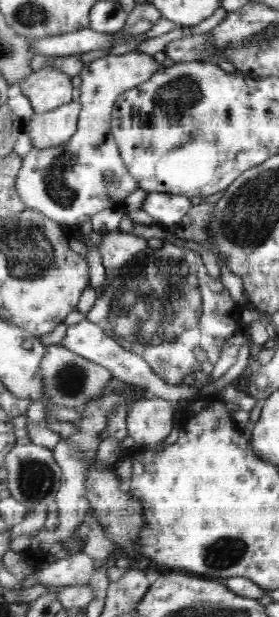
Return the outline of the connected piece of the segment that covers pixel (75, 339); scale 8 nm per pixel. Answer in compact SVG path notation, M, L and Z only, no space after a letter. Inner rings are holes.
M82 320L79 324L72 324L68 326L66 336L59 344L77 355L83 356L86 360L90 360L107 368L113 375L113 379L118 382L136 385L141 390L144 390L148 397L158 397L164 400L178 403L178 400L186 400L188 403L193 402L198 397L198 387L180 384L172 386L166 384L152 369L151 366L141 357L134 352L130 352L126 348L122 348L109 331L102 329L99 325L91 321Z

